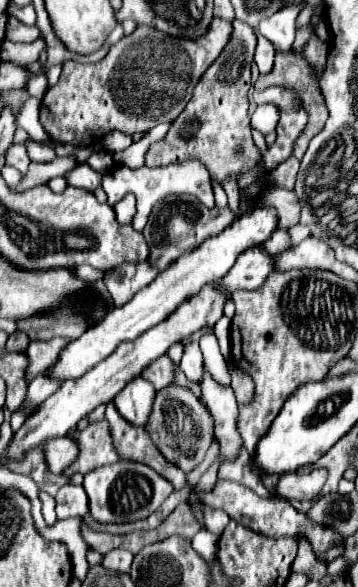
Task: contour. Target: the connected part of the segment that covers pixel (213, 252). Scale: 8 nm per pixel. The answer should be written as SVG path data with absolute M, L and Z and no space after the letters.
M272 207L250 211L242 217L238 217L222 233L208 237L194 251L184 253L180 259L176 259L164 271L160 271L158 277L150 285L140 289L132 301L128 301L122 307L114 307L114 311L108 311L108 315L104 319L100 319L96 325L92 325L86 333L82 333L78 339L70 341L62 349L62 353L58 355L54 365L50 365L50 377L60 383L64 383L66 379L78 379L86 371L90 371L90 367L94 367L102 359L106 359L122 341L138 339L138 335L146 333L150 327L158 325L162 319L166 319L170 313L174 313L180 303L190 299L190 295L196 295L206 283L214 283L220 277L224 277L242 251L262 245L276 229L276 221L278 221L276 211Z

